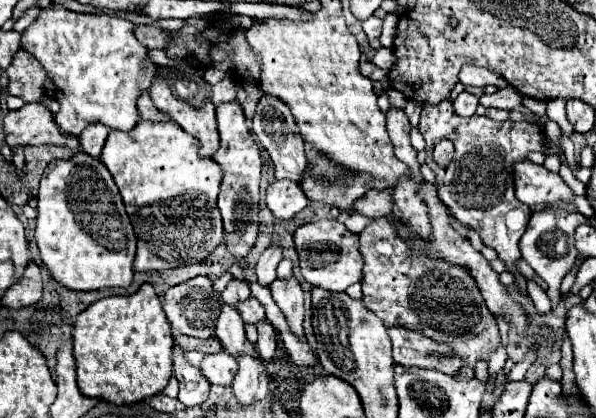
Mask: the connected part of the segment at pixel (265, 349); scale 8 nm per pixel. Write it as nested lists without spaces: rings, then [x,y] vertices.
[[[266,320],[262,324],[256,324],[258,328],[258,342],[256,342],[256,348],[260,352],[260,358],[262,362],[270,364],[276,356],[276,330],[272,328],[272,324]]]

